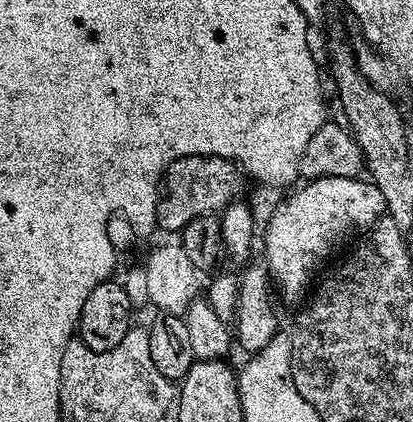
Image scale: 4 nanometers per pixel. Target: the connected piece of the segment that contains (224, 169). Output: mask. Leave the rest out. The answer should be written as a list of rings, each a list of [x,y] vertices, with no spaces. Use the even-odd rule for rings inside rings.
[[[185,156],[176,158],[162,177],[156,218],[157,227],[166,232],[181,233],[188,222],[201,216],[221,213],[235,203],[246,188],[247,177],[239,165],[219,156]]]

